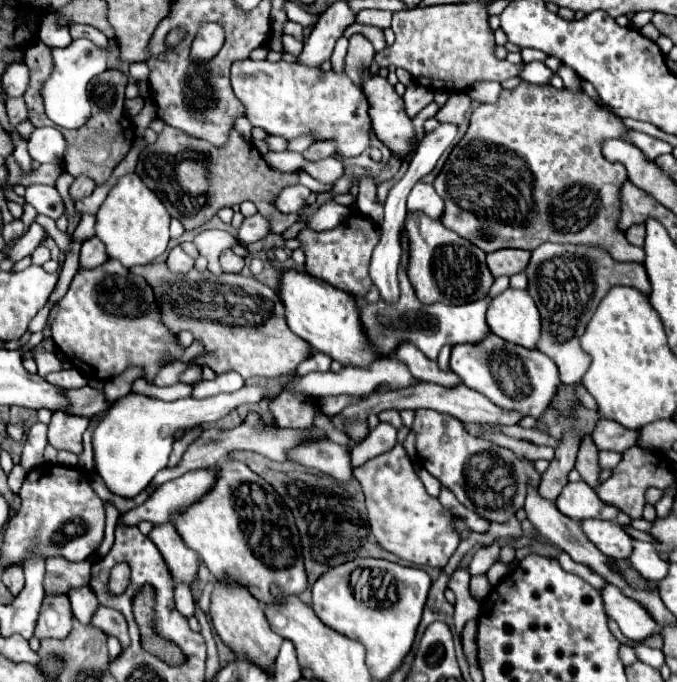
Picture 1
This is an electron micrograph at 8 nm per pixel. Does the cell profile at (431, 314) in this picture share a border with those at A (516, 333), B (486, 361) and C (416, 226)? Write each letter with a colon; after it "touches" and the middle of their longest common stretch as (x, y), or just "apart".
A: touches (487, 308)
B: touches (471, 343)
C: touches (442, 301)

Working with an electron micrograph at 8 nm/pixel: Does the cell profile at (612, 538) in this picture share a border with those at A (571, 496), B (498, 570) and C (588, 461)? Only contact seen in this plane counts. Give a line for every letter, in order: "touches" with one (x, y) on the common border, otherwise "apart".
A: touches (598, 519)
B: apart
C: apart

